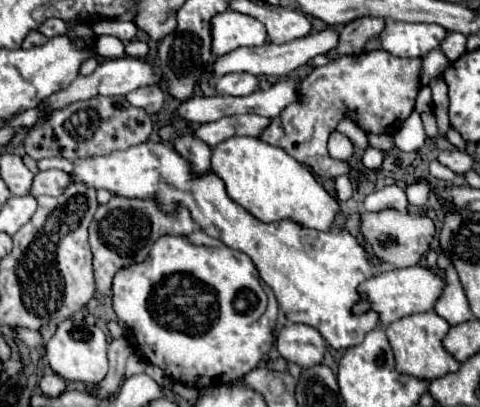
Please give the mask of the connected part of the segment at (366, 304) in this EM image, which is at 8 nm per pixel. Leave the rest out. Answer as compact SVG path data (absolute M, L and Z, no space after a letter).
M408 267L408 269L396 269L396 271L384 271L378 275L372 275L370 279L366 279L360 287L358 287L358 303L354 305L354 315L364 315L368 311L376 311L380 325L386 327L392 321L412 315L412 313L424 313L424 311L432 311L436 299L440 297L444 289L444 283L438 275L434 275L430 269L426 267Z

